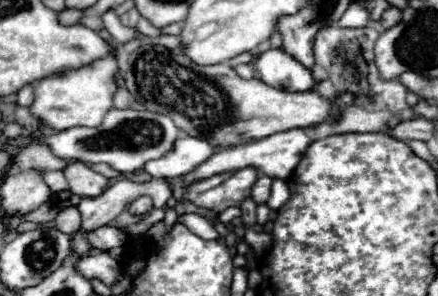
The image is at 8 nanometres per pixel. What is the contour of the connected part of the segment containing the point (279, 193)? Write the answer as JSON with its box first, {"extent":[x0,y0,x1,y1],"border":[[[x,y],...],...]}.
{"extent":[267,179,290,211],"border":[[[274,179],[271,186],[271,195],[267,201],[270,209],[277,211],[289,199],[290,192],[287,181],[282,179]]]}

